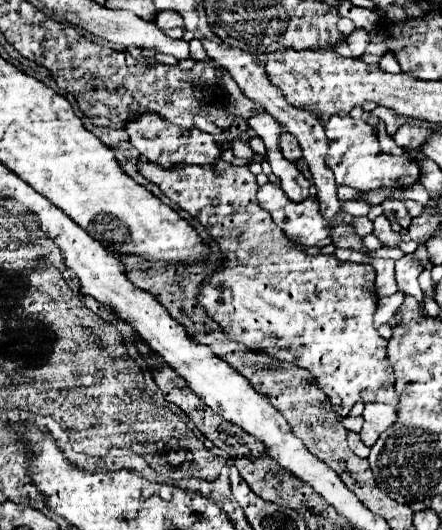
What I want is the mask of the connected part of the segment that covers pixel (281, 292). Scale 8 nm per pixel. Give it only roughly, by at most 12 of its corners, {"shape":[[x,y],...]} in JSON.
{"shape":[[248,166],[144,178],[226,262],[198,302],[314,374],[340,416],[398,406],[370,264],[308,256]]}

